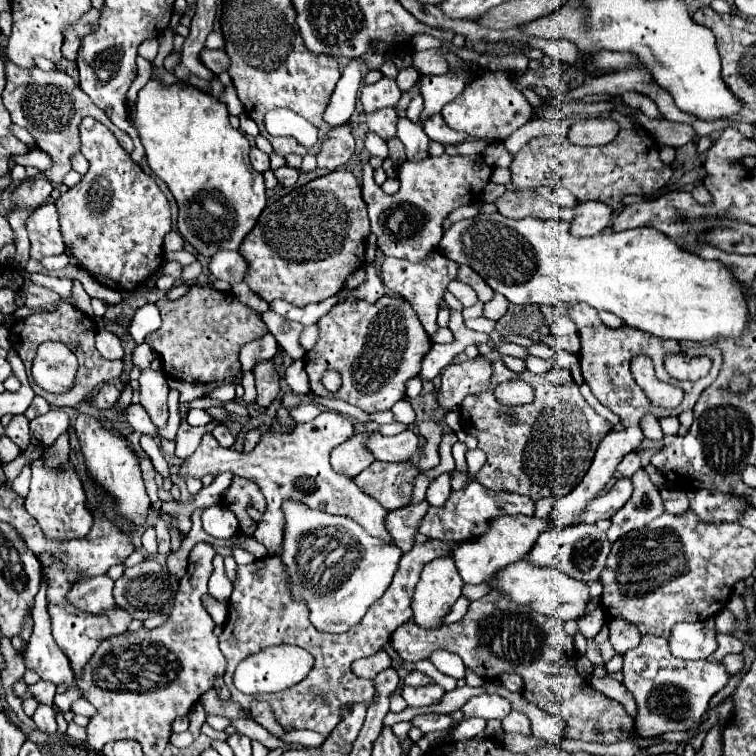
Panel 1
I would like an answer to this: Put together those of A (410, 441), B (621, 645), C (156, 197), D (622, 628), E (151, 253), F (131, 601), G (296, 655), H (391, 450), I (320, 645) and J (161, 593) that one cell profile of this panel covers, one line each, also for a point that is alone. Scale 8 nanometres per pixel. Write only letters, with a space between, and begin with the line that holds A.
A H
B D
C E
F J
G
I

